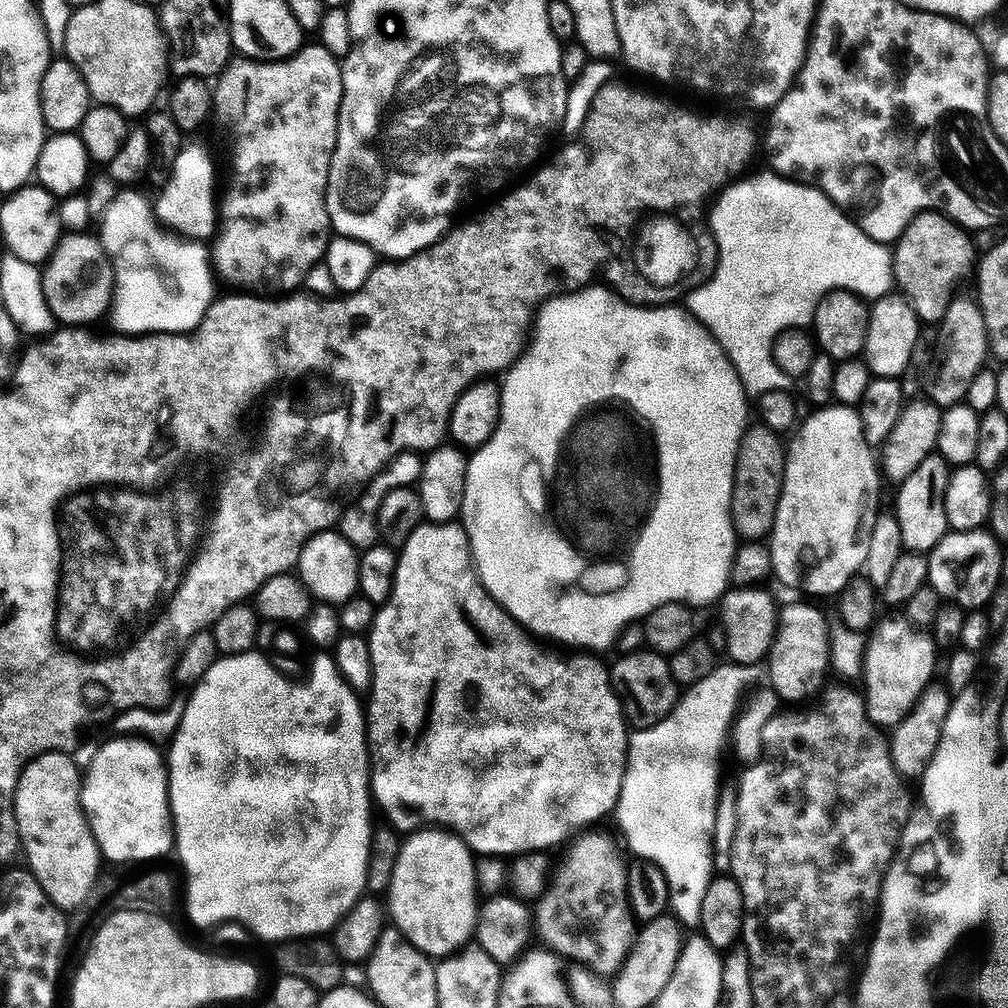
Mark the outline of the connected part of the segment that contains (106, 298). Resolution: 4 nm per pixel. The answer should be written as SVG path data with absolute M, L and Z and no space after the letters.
M87 231L64 232L54 250L42 265L40 285L46 306L52 312L53 321L64 326L92 326L100 315L109 311L114 291L112 263L108 260L103 246L95 235L88 236Z

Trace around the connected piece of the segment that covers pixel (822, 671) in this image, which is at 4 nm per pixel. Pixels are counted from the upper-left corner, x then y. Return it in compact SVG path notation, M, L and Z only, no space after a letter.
M788 604L779 609L778 615L776 617L776 636L772 639L772 648L768 651L766 657L766 680L768 676L767 683L776 691L777 697L781 701L784 700L804 700L807 696L815 697L817 693L825 687L826 681L824 681L824 675L829 675L830 672L830 661L828 658L828 629L830 627L829 620L827 621L823 614L819 612L812 604Z

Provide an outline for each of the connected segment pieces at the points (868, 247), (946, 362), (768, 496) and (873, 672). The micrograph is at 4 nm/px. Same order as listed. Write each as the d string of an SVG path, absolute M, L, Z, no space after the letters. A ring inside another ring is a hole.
M771 170L763 171L758 173L757 176L745 175L743 178L729 184L727 188L719 193L718 201L720 200L720 204L713 203L711 205L706 220L712 229L712 237L716 239L716 269L713 270L712 277L709 280L704 281L703 284L697 284L695 288L689 291L686 297L688 311L692 313L694 319L702 322L702 326L706 326L706 330L710 330L712 337L720 343L722 350L730 358L730 362L742 382L745 393L752 398L758 398L770 390L782 390L789 387L789 376L779 369L779 366L775 364L774 357L772 357L772 344L780 332L790 328L803 329L805 326L811 325L814 310L824 295L828 292L835 292L838 288L844 288L847 292L855 292L861 298L869 298L868 296L879 298L889 295L894 288L892 278L892 248L889 245L867 236L850 217L845 216L837 208L834 201L821 188L815 187L808 182L801 182L796 178L778 176Z
M953 299L946 314L938 321L938 363L935 365L936 377L931 377L926 388L927 399L934 401L941 410L961 403L974 382L974 374L985 367L989 359L988 331L982 318L982 310L975 299Z
M749 426L740 439L736 469L732 479L732 524L741 541L763 541L774 526L784 485L786 444L777 433L763 426ZM756 427L756 428L755 428Z
M903 615L877 619L867 633L864 645L862 695L866 714L881 729L895 728L918 702L922 690L933 683L938 659L938 645L923 627L917 626Z

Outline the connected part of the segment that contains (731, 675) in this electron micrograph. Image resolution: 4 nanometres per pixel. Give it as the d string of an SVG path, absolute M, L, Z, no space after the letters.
M717 663L716 667L701 678L699 682L687 685L679 693L676 705L649 728L635 729L628 737L628 765L624 771L624 781L620 797L614 809L614 817L620 823L623 843L628 843L627 851L633 857L654 862L666 874L668 887L668 906L671 915L685 929L695 929L700 923L702 898L706 886L710 886L714 869L712 867L712 835L716 799L719 797L722 778L720 778L720 751L728 736L728 727L736 716L736 703L740 694L762 676L760 664Z

